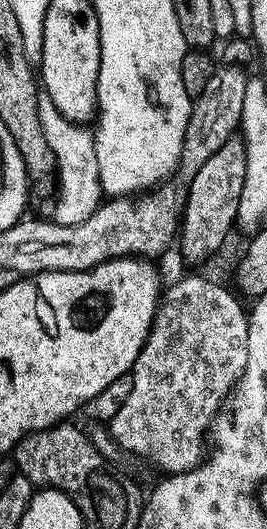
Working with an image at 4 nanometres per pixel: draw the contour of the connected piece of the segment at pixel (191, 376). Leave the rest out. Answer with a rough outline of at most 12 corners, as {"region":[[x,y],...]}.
{"region":[[214,280],[161,293],[110,437],[163,473],[202,463],[248,362]]}

